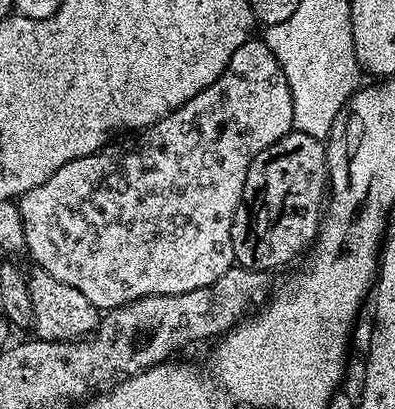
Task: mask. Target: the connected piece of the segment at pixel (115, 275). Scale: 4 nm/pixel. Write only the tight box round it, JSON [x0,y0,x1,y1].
[16,38,293,310]

